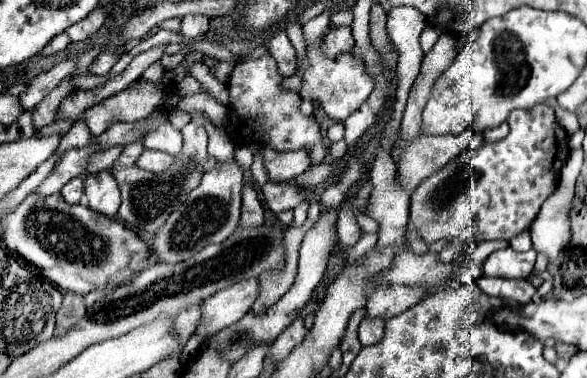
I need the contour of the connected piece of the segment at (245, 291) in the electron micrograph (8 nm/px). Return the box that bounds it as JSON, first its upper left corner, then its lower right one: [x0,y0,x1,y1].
[197,278,259,336]

